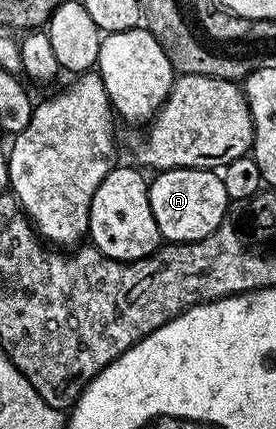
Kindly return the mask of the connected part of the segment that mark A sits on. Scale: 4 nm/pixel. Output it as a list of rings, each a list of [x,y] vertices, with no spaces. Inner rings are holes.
[[[173,167],[170,171],[157,172],[153,177],[155,179],[149,180],[152,217],[156,217],[156,225],[166,243],[195,243],[208,237],[208,233],[218,228],[231,206],[232,201],[224,189],[224,181],[217,170],[201,167]]]

